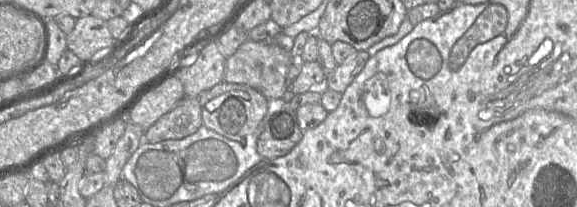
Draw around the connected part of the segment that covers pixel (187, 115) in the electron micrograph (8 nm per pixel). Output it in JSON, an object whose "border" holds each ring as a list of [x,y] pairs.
{"border":[[[183,97],[167,113],[144,131],[145,142],[179,140],[194,134],[203,124],[198,97]]]}

